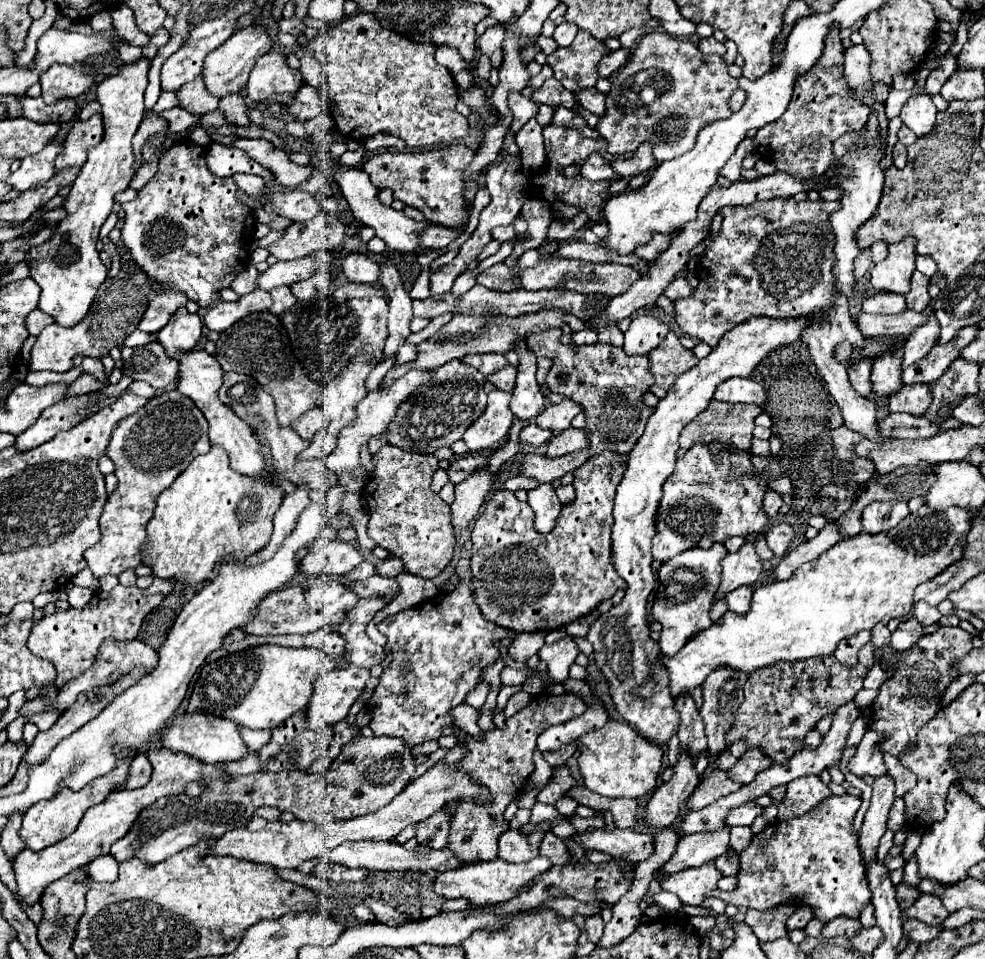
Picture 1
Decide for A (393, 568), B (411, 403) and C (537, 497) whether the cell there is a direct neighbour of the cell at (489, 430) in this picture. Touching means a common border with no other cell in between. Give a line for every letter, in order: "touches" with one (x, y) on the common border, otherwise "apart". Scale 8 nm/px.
A: apart
B: touches (476, 418)
C: apart

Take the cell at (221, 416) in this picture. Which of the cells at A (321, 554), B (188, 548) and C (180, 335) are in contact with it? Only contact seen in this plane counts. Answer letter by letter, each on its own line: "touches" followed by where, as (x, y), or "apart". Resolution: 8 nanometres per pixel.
A: apart
B: touches (238, 471)
C: touches (184, 351)

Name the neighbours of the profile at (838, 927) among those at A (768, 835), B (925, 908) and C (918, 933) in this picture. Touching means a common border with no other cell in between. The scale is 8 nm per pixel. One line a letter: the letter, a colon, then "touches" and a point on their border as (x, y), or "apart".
A: touches (842, 914)
B: apart
C: apart

